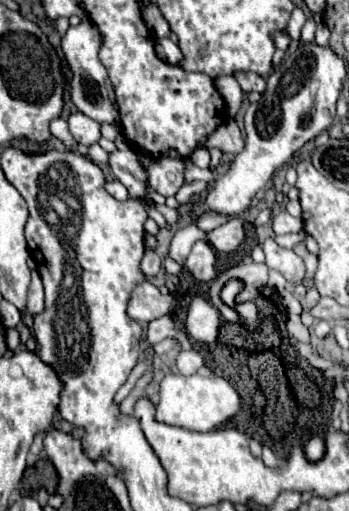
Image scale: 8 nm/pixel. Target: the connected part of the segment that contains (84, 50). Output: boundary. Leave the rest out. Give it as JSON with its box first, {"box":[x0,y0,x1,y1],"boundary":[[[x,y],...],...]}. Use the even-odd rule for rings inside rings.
{"box":[62,18,120,126],"boundary":[[[84,18],[78,26],[70,26],[66,36],[62,38],[62,50],[64,50],[64,56],[72,68],[72,100],[76,104],[76,108],[80,112],[84,112],[86,116],[90,116],[92,120],[96,122],[108,122],[108,124],[116,124],[118,126],[118,120],[120,120],[120,114],[116,110],[116,104],[114,104],[114,92],[112,92],[112,86],[110,86],[110,80],[108,80],[108,74],[106,74],[106,68],[102,66],[100,58],[98,58],[98,50],[100,50],[100,44],[102,44],[102,36],[98,36],[98,28],[88,20]]]}

